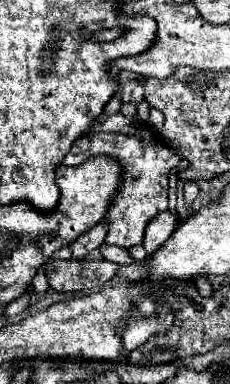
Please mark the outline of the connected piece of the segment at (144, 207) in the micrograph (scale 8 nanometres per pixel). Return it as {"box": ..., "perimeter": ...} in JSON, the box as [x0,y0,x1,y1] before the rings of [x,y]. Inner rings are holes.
{"box":[63,121,181,247],"perimeter":[[[145,121],[135,123],[133,135],[125,133],[89,133],[85,137],[79,137],[71,151],[65,155],[63,165],[75,167],[91,157],[107,155],[113,157],[121,165],[121,183],[117,193],[111,199],[111,205],[107,209],[107,215],[103,221],[107,223],[107,237],[105,243],[113,243],[119,247],[133,247],[143,243],[143,231],[145,225],[161,211],[167,211],[167,189],[169,189],[169,177],[181,163],[181,157],[167,147],[159,133]]]}

